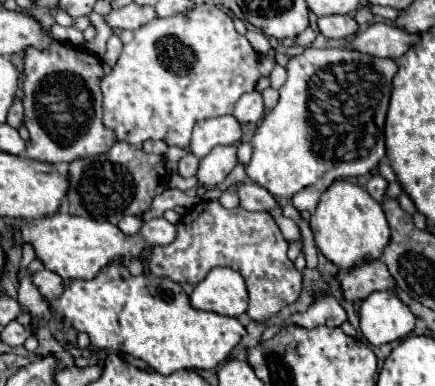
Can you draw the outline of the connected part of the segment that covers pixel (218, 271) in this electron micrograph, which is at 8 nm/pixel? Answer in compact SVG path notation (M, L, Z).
M226 266L212 268L190 294L190 304L198 310L210 310L224 316L240 316L248 306L244 278Z

